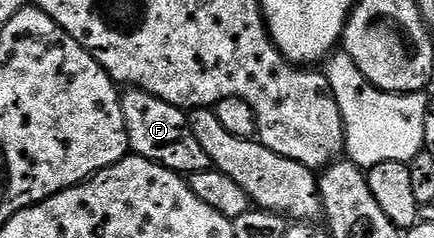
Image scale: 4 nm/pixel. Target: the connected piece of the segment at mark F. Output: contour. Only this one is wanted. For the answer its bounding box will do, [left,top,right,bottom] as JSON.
[120,87,210,174]

